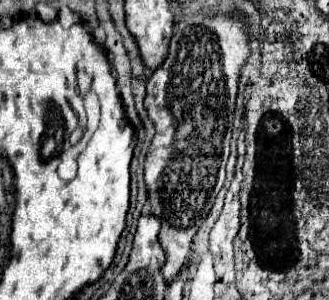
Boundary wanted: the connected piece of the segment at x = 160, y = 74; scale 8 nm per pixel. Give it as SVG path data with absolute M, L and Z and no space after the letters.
M183 16L183 20L177 24L175 36L171 38L171 46L169 46L169 56L163 62L163 66L159 66L159 70L155 70L151 74L151 78L147 80L147 96L145 96L145 110L155 126L155 136L153 142L147 150L145 156L145 184L147 184L147 194L149 194L149 202L151 202L151 214L161 222L161 230L159 230L159 244L165 250L165 266L161 270L165 284L171 284L181 272L181 268L187 264L189 256L191 256L191 240L197 234L197 230L201 228L201 224L205 222L209 210L213 208L215 196L221 190L223 182L225 182L225 164L229 158L229 138L231 138L231 126L233 126L233 110L235 110L235 96L237 96L237 80L239 80L239 70L243 68L243 64L247 62L249 56L249 26L245 24L245 20L241 16Z

